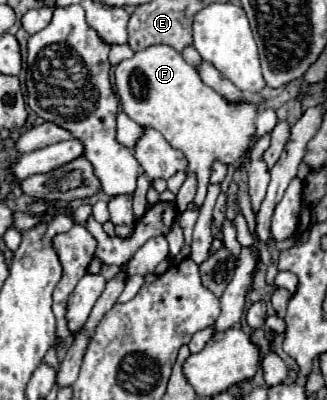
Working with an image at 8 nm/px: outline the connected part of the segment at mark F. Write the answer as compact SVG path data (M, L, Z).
M150 46L136 52L130 60L120 62L114 70L114 84L128 118L144 128L158 130L170 146L184 152L190 162L188 170L198 176L198 192L194 198L196 208L182 212L179 220L185 238L180 257L187 258L191 252L194 226L206 196L212 160L238 168L244 150L256 144L256 106L248 102L244 102L244 106L232 106L232 102L224 102L220 94L202 82L200 74L182 58L182 54L170 46Z

